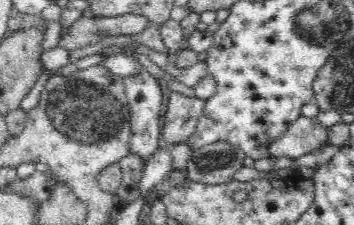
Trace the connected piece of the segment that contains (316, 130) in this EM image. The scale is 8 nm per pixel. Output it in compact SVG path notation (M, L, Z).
M301 115L291 126L270 143L267 149L269 157L291 157L299 159L303 155L313 153L317 148L328 143L329 128L323 127L318 117Z

